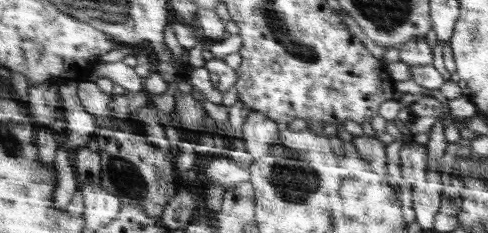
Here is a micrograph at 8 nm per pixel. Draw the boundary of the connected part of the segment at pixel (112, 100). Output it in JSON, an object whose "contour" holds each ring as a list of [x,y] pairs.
{"contour":[[[83,81],[78,84],[80,101],[83,108],[92,114],[97,125],[101,128],[112,126],[113,130],[120,127],[129,120],[136,117],[139,107],[151,104],[149,95],[145,91],[125,95],[115,93],[105,94],[93,81]]]}

